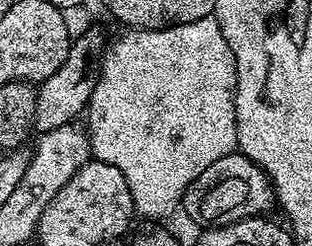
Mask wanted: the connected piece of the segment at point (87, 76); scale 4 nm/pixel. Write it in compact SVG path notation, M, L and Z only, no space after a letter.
M87 31L76 38L69 49L69 57L65 57L65 65L53 73L45 82L38 84L35 93L35 126L36 132L57 129L66 123L74 123L86 112L87 103L95 88L95 81L100 65L97 56L104 50L105 42L95 31Z

